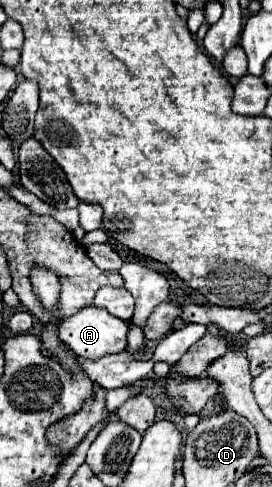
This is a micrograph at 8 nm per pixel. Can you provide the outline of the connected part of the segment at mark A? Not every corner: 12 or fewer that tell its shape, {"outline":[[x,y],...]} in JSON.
{"outline":[[94,305],[60,321],[60,339],[96,361],[126,349],[128,321]]}

